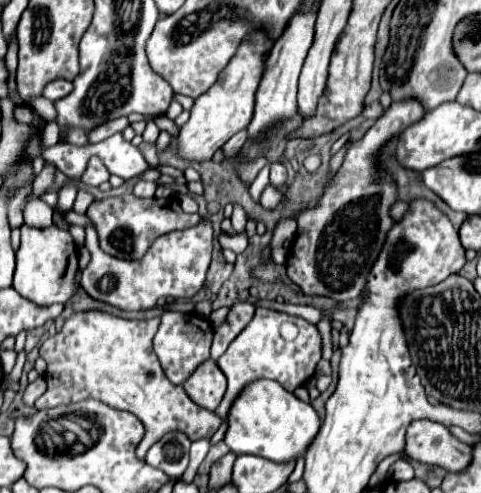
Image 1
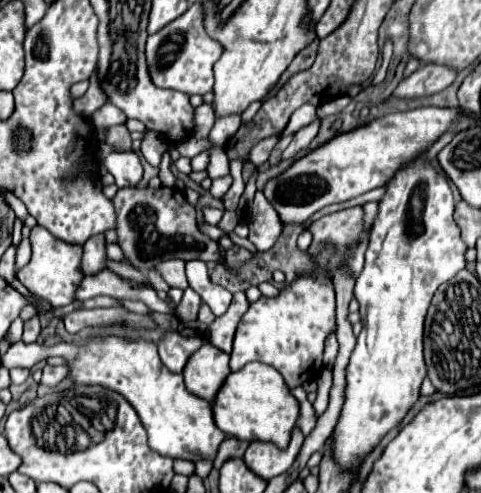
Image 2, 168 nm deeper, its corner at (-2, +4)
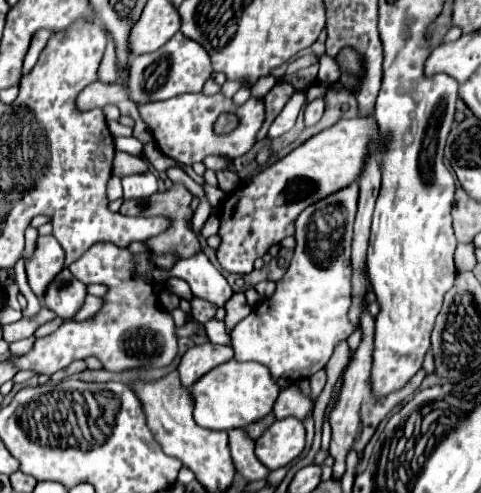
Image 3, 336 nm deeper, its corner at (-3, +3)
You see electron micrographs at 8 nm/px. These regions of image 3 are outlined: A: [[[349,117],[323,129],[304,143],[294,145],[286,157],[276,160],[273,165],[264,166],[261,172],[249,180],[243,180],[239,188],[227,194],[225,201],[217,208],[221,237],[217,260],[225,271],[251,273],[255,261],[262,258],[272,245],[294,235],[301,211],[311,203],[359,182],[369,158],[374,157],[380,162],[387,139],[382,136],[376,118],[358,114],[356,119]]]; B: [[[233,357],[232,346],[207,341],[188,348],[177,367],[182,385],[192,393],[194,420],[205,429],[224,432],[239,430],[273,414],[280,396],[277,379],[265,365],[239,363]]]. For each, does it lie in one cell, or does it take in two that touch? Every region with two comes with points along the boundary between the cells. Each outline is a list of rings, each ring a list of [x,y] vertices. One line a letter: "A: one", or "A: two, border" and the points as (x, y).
A: one
B: two, border (232, 357), (227, 362), (223, 362), (206, 372), (190, 389)

